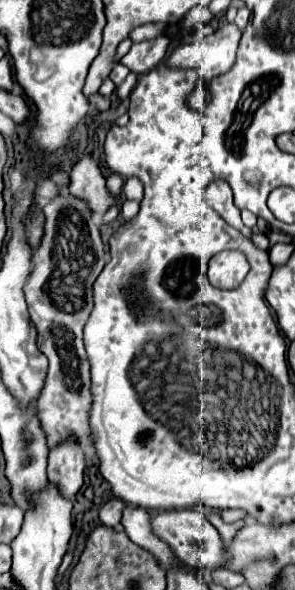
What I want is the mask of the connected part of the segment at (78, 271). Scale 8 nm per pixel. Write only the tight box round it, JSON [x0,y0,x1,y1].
[25,192,105,448]

